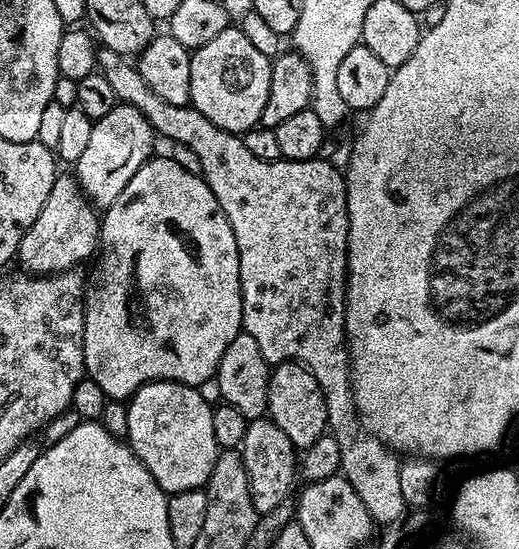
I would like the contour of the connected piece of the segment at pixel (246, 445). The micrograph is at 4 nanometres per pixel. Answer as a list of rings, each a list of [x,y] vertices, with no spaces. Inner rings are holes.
[[[269,418],[252,420],[247,423],[246,433],[240,445],[242,465],[248,474],[248,490],[252,494],[252,506],[260,514],[276,510],[276,506],[291,499],[290,483],[294,480],[294,468],[299,467],[300,456],[294,443]]]

